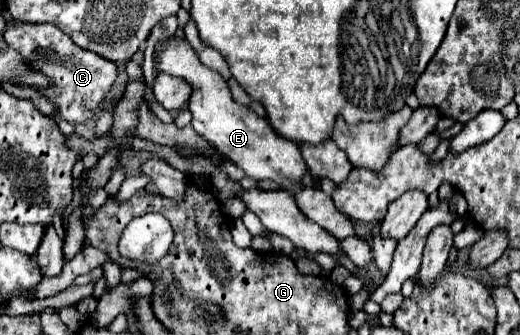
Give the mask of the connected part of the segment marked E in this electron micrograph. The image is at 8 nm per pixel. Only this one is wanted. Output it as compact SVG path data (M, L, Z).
M172 37L166 43L168 47L164 49L164 53L158 55L158 71L178 75L194 87L190 95L190 103L188 103L194 131L200 137L204 137L208 143L212 143L222 157L236 163L248 177L256 181L262 181L262 179L276 181L290 195L296 195L296 191L302 191L304 187L302 177L306 173L306 163L302 159L298 143L276 135L266 119L258 117L248 107L238 105L230 97L230 89L226 81L218 73L210 71L208 67L200 63L198 55L188 45L188 41L178 41Z

